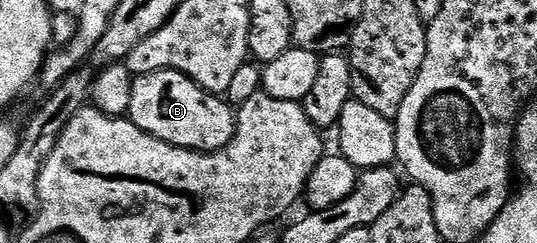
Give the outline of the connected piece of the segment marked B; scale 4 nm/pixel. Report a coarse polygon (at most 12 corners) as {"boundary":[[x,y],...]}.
{"boundary":[[169,68],[133,79],[127,119],[192,152],[236,133],[227,99]]}

